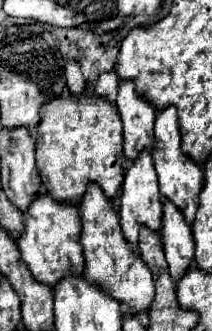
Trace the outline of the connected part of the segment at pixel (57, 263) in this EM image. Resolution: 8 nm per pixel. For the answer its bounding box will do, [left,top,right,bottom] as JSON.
[17,194,85,286]

